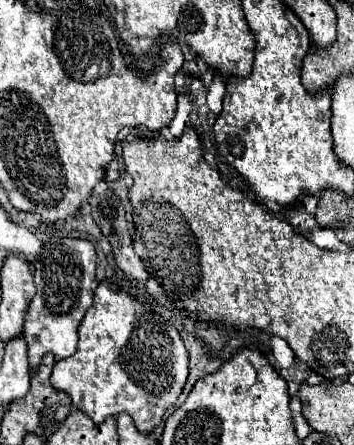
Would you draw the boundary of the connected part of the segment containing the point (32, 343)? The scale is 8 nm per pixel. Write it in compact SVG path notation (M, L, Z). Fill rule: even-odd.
M47 239L41 257L35 261L37 293L25 313L23 337L27 341L29 369L35 371L47 353L65 359L77 349L77 327L93 301L95 289L95 247L83 239Z

